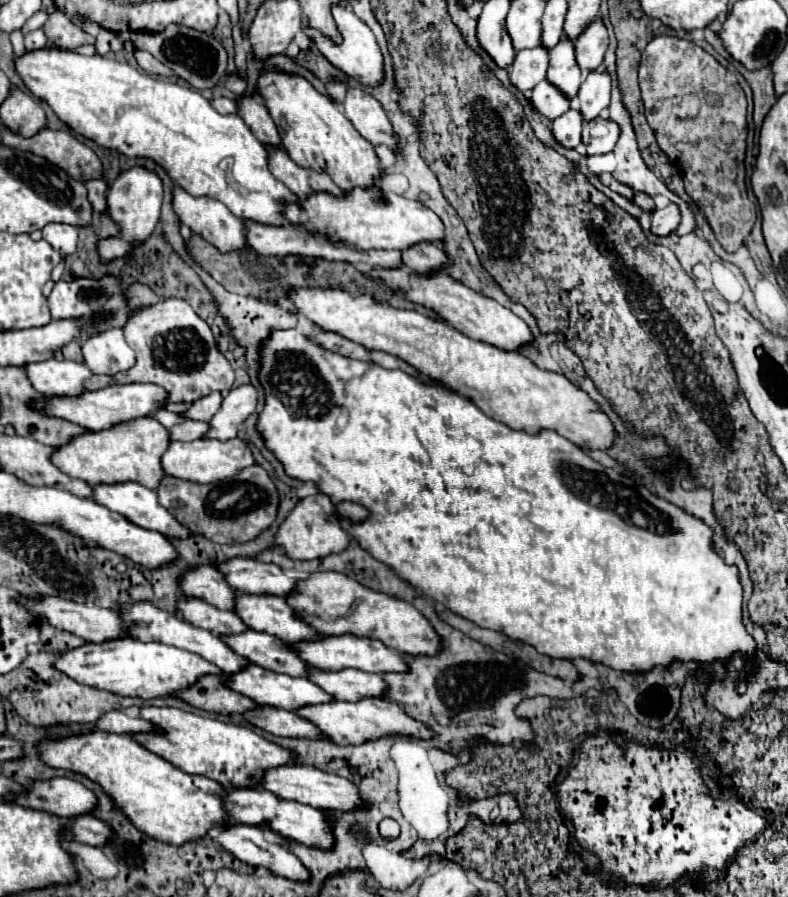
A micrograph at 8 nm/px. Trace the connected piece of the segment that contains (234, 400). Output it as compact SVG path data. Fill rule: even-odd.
M252 384L232 388L224 398L218 414L210 420L212 430L206 436L216 440L230 440L238 436L236 426L240 430L240 426L256 410L256 406L258 406L258 390Z

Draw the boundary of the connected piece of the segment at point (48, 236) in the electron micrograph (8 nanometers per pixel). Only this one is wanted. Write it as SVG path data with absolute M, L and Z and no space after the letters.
M48 224L44 230L44 240L58 250L62 256L70 256L76 252L76 244L78 244L78 232L74 226L68 224Z

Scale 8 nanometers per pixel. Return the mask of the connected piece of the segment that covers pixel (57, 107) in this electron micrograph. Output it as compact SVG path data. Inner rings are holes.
M50 46L42 50L26 50L22 56L14 56L14 66L24 86L36 98L48 102L56 116L76 134L82 134L96 144L118 150L130 158L152 158L188 194L216 198L226 204L234 216L268 226L294 226L284 216L284 208L286 204L300 202L300 198L286 184L272 176L268 168L268 150L254 138L240 116L218 114L212 104L194 88L158 80L146 72L134 70L128 62L118 62L104 56L82 56L78 52Z

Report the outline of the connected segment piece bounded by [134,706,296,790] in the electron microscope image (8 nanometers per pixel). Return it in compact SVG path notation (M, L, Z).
M142 708L140 716L152 720L154 724L164 728L164 734L136 734L134 738L146 746L150 752L166 758L176 768L212 778L220 782L224 788L262 788L262 778L268 768L284 766L294 762L292 750L278 746L264 736L258 736L248 726L238 726L232 722L220 722L212 718L204 718L198 714L190 714L178 708Z

